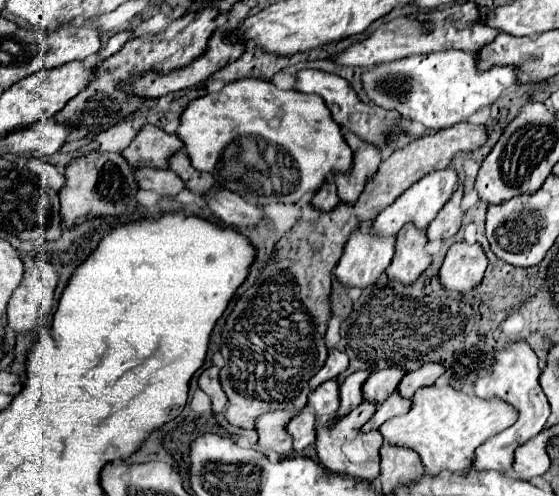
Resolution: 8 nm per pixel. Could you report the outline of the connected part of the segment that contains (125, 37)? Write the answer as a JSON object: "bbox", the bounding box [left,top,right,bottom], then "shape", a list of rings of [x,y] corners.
{"bbox":[98,31,134,61],"shape":[[[120,31],[120,33],[116,33],[114,37],[110,37],[110,41],[108,41],[108,47],[106,49],[102,49],[100,53],[98,53],[98,61],[102,61],[104,57],[110,57],[110,53],[114,53],[114,51],[118,51],[126,41],[130,41],[134,37],[134,33],[130,33],[130,31]]]}

